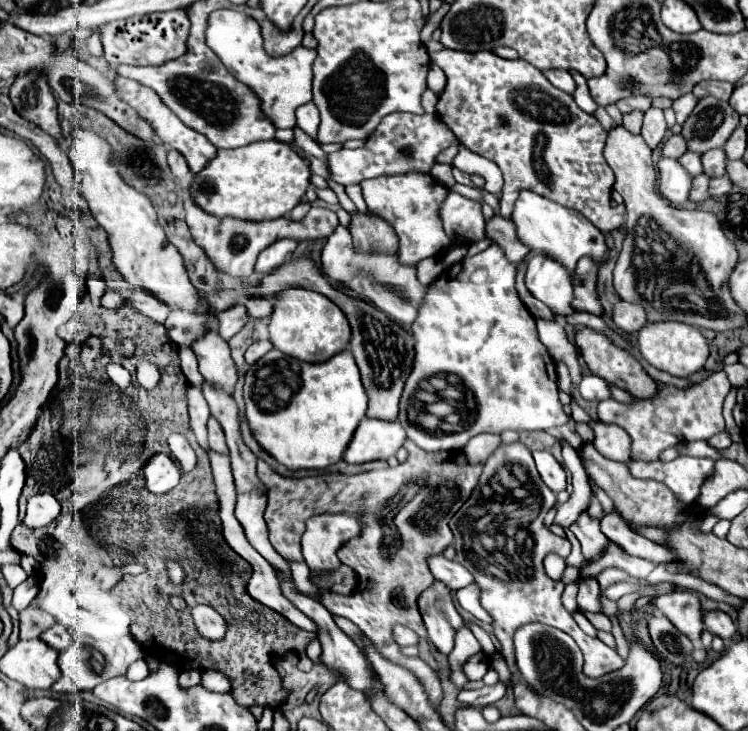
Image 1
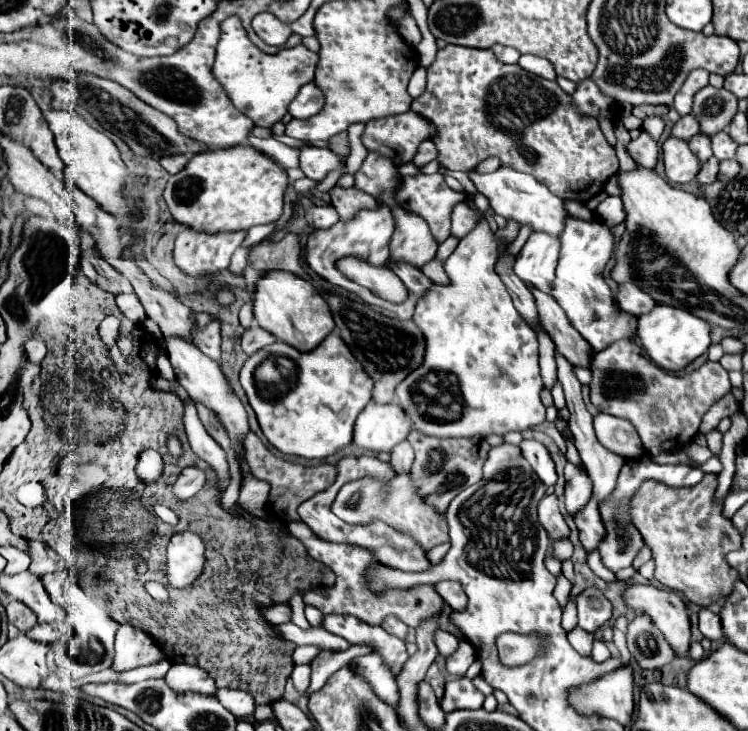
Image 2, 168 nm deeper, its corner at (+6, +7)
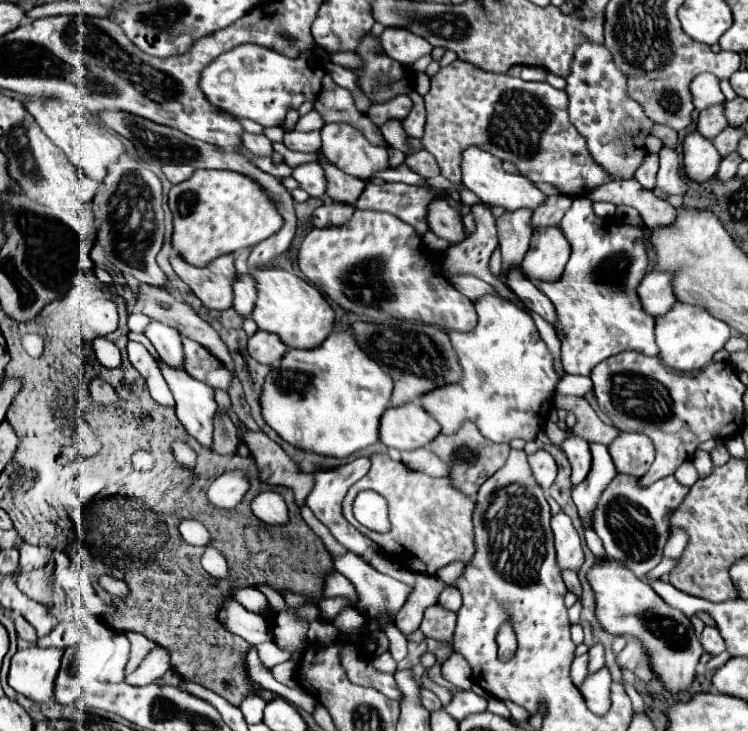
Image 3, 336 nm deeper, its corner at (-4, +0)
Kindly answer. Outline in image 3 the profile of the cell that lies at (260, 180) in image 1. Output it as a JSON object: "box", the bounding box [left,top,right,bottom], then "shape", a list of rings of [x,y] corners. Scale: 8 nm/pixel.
{"box":[169,170,283,266],"shape":[[[195,170],[189,180],[171,188],[169,208],[175,224],[173,250],[193,266],[205,266],[221,254],[255,246],[283,226],[283,216],[279,216],[275,200],[241,172]]]}

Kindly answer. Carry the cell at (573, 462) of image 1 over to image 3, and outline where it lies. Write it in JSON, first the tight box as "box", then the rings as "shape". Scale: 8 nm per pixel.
{"box":[551,512,585,568],"shape":[[[559,512],[551,518],[551,528],[555,534],[555,550],[557,550],[557,566],[579,568],[585,562],[585,554],[581,548],[581,538],[573,528],[571,518],[565,512]]]}

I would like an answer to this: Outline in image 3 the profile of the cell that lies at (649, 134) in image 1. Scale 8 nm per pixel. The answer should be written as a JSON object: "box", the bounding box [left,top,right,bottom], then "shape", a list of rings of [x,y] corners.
{"box":[635,154,659,188],"shape":[[[647,154],[647,160],[635,170],[635,178],[645,186],[645,188],[655,188],[655,178],[659,170],[659,158],[655,154]]]}

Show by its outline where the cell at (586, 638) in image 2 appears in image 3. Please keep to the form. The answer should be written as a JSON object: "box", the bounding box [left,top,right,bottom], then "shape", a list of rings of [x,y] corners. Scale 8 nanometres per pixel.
{"box":[571,654,589,686],"shape":[[[581,654],[579,658],[573,660],[571,678],[573,678],[573,682],[579,686],[587,674],[589,674],[589,656],[587,656],[587,654]]]}

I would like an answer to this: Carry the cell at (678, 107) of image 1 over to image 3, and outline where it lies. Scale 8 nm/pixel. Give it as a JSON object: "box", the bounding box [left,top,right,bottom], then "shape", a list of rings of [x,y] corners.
{"box":[691,74,725,110],"shape":[[[699,74],[691,82],[691,94],[693,94],[693,106],[695,110],[705,110],[709,106],[721,104],[725,100],[721,88],[719,88],[719,78],[713,74]]]}

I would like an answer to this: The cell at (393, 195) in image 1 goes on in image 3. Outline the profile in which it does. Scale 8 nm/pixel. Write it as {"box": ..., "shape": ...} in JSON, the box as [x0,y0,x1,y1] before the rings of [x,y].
{"box":[321,124,389,180],"shape":[[[325,124],[321,128],[323,136],[323,156],[327,162],[331,158],[349,158],[345,172],[361,180],[369,180],[375,172],[389,168],[389,154],[385,148],[369,144],[359,130],[349,124]]]}

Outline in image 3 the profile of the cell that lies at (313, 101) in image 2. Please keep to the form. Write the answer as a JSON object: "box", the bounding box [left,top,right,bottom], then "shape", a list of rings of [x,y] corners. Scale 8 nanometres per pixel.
{"box":[313,73,387,148],"shape":[[[328,73],[322,80],[321,94],[315,100],[313,110],[317,110],[323,116],[325,124],[347,122],[347,124],[359,128],[359,132],[363,132],[369,142],[387,148],[387,142],[381,136],[381,130],[367,118],[367,114],[363,114],[355,108],[355,100],[353,100],[351,92],[341,88],[339,84],[335,84]]]}

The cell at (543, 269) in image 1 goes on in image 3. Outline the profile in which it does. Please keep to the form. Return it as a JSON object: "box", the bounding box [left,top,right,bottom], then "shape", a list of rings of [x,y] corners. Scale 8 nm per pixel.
{"box":[521,228,571,284],"shape":[[[559,228],[535,230],[529,252],[521,262],[521,272],[527,274],[527,280],[533,284],[555,282],[563,274],[569,254],[571,248]]]}

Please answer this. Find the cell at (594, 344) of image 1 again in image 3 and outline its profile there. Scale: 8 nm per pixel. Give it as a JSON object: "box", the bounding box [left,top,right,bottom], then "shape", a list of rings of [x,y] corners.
{"box":[509,270,555,324],"shape":[[[511,270],[509,274],[509,288],[523,300],[523,304],[533,310],[535,314],[539,314],[541,318],[545,318],[549,324],[555,324],[555,306],[547,300],[547,296],[543,296],[543,292],[539,292],[539,288],[535,284],[531,284],[521,270]]]}

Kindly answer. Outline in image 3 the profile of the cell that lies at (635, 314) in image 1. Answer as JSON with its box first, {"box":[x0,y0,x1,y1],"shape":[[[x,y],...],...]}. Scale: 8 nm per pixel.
{"box":[637,270,675,316],"shape":[[[651,270],[637,288],[643,310],[651,316],[661,316],[669,312],[675,304],[675,296],[671,290],[671,274]]]}

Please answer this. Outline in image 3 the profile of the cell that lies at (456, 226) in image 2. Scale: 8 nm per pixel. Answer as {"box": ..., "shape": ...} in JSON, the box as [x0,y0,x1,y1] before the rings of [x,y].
{"box":[429,200,465,244],"shape":[[[437,200],[429,206],[429,226],[439,238],[445,238],[449,244],[461,242],[465,238],[461,214],[453,210],[445,200]]]}

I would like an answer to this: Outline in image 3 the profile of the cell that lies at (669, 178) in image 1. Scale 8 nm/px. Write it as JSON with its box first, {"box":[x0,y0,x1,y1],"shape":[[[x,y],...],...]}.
{"box":[683,132,721,182],"shape":[[[699,132],[687,134],[683,142],[683,168],[689,180],[705,182],[715,176],[721,156],[717,154],[711,140],[703,138]]]}

